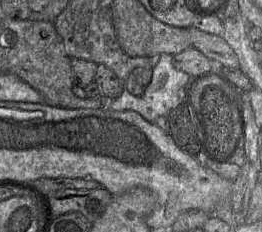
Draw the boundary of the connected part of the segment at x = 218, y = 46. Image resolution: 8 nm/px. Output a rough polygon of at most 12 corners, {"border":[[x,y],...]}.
{"border":[[188,29],[192,47],[215,65],[239,69],[222,36]]}

